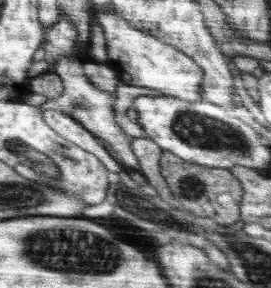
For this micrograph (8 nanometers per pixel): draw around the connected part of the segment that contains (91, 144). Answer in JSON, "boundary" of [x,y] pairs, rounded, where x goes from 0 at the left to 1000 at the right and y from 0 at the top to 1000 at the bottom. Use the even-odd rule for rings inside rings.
{"boundary":[[[173,378],[162,382],[162,413],[170,413],[170,427],[199,448],[210,462],[221,462],[229,476],[244,476],[251,490],[269,493],[273,503],[295,503],[303,517],[317,517],[317,524],[332,524],[332,531],[347,531],[347,538],[376,563],[376,573],[391,580],[399,594],[417,594],[421,601],[443,601],[443,594],[472,594],[483,601],[480,590],[461,590],[450,569],[428,563],[406,531],[391,524],[384,510],[384,497],[369,479],[347,472],[303,427],[288,424],[280,413],[266,410],[262,403],[229,392],[225,385],[207,385],[203,378]]]}

